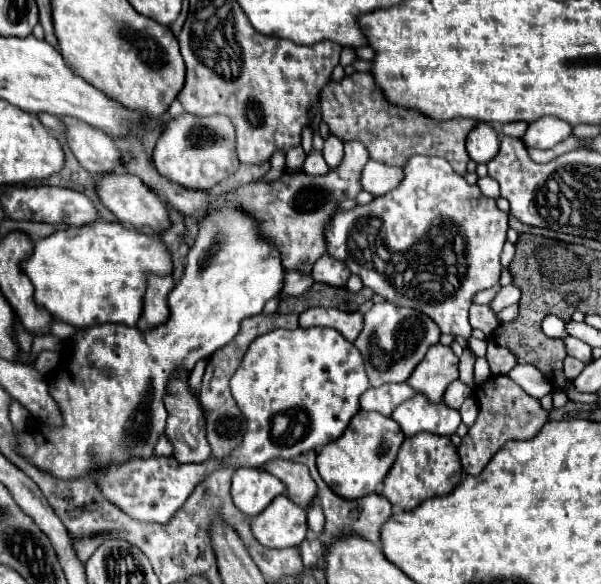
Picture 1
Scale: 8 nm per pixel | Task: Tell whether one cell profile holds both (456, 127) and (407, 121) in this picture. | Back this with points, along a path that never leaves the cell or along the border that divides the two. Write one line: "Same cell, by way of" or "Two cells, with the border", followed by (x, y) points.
Same cell, by way of (431, 130)

